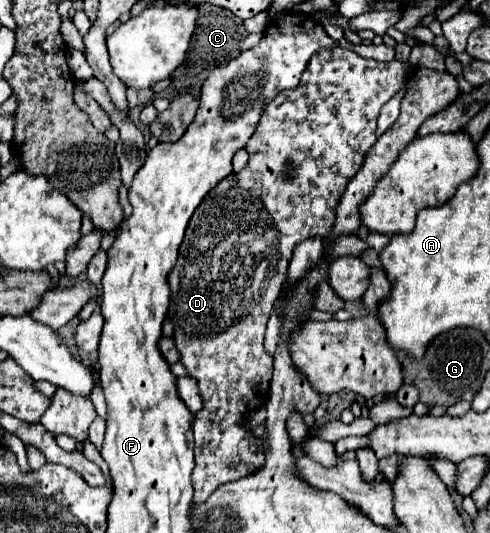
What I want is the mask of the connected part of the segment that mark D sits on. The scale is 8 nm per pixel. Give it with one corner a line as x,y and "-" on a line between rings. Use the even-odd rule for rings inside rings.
334,47
334,49
320,49
318,53
312,55
312,59
308,61
306,71
302,73
302,79
298,83
296,89
290,91
280,91
276,95
276,99
264,109
262,119
258,123
258,129
254,131
254,135
250,137
250,145
246,145
246,151
250,155
246,167
238,173
232,173
232,177
226,177
224,181
220,181
210,193
208,197
198,205
196,213
190,217
184,241
180,245
180,253
178,253
178,261
172,269
172,273
168,275
168,285
170,285
170,309
168,309
168,317
174,325
174,343
176,349
180,353
180,363
186,367
188,377
196,379
198,389
200,389
200,397
204,401
204,409
198,411
194,415
192,421
192,431
194,431
194,459
196,459
196,467
192,473
192,483
194,483
194,505
204,503
212,491
216,491
220,485
228,483
228,481
236,481
240,477
246,477
248,473
256,473
256,469
260,469
260,465
264,465
264,453
260,453
260,441
254,437
252,431
244,429
244,417
248,417
248,413
252,413
252,409
260,409
260,405
266,405
268,401
268,389
270,389
270,379
272,379
272,355
264,349
264,333
266,333
266,323
270,319
272,307
278,301
282,287
286,283
286,271
288,271
288,263
292,259
292,251
294,247
310,237
322,237
326,239
326,235
330,233
332,225
334,225
334,217
336,217
336,205
340,195
344,193
346,185
350,183
350,179
360,171
366,153
370,151
370,147
376,143
376,119
380,115
382,105
394,97
394,93
400,91
404,77
408,75
410,63
400,63
400,61
388,61
388,63
380,63
380,61
372,61
372,59
364,59
358,53
350,51
350,49
342,49
342,47
-
266,211
270,213
272,221
276,227
266,227

